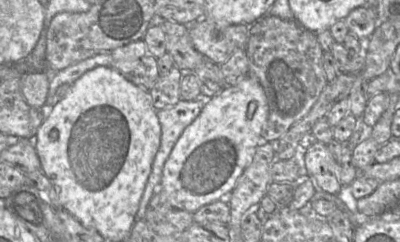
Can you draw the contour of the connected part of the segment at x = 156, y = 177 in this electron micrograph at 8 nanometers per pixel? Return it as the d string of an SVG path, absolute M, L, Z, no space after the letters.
M200 95L195 100L180 100L175 105L157 111L161 126L161 141L152 171L142 195L136 220L146 219L148 204L160 185L164 164L184 130L197 118L212 97Z

